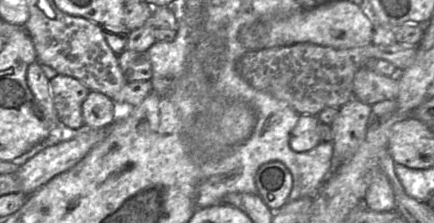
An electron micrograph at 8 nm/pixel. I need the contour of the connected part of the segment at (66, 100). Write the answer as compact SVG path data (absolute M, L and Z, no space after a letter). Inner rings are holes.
M61 74L50 80L50 90L60 123L72 129L84 125L82 104L90 90L78 79Z

